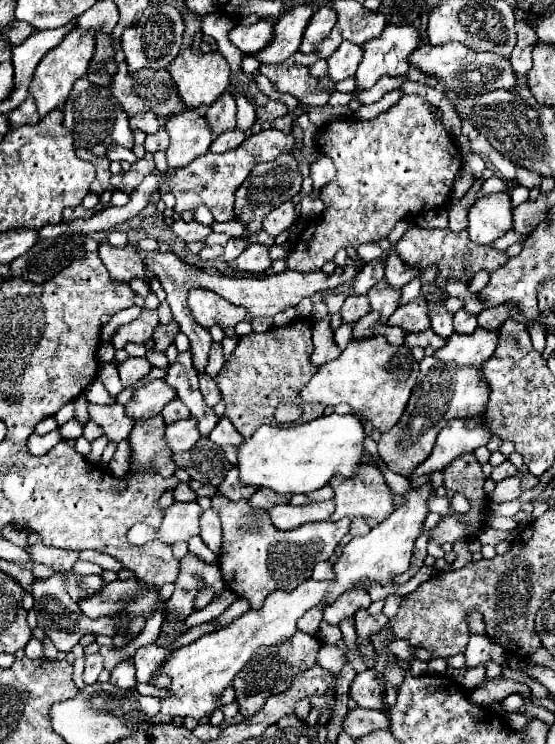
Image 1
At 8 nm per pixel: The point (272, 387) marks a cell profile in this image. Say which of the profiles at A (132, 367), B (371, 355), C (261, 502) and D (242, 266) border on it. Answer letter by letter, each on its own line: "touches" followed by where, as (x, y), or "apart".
A: apart
B: touches (303, 387)
C: apart
D: apart

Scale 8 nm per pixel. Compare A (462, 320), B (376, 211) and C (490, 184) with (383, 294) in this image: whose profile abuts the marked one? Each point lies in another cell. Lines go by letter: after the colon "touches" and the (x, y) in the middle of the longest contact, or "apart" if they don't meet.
A: apart
B: apart
C: apart

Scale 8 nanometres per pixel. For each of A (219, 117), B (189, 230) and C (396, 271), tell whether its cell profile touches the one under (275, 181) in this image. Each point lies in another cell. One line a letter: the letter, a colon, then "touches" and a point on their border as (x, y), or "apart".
A: apart
B: apart
C: apart

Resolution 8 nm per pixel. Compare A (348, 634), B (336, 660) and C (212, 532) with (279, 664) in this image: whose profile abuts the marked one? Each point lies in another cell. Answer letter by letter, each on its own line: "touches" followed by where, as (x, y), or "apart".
A: apart
B: touches (317, 653)
C: apart

